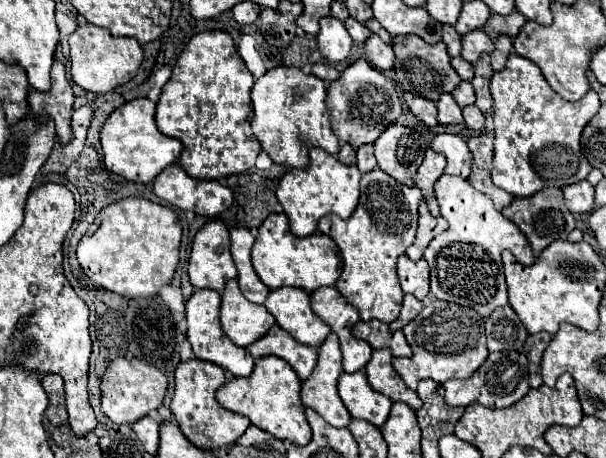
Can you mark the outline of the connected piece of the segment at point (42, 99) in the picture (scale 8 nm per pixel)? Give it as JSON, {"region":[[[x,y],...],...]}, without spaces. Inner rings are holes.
{"region":[[[56,61],[52,65],[52,89],[48,93],[30,91],[28,103],[34,113],[44,111],[56,123],[56,137],[62,145],[70,143],[70,139],[74,137],[72,129],[70,129],[74,95],[72,95],[72,87],[68,85],[66,71],[64,71],[62,63]]]}

